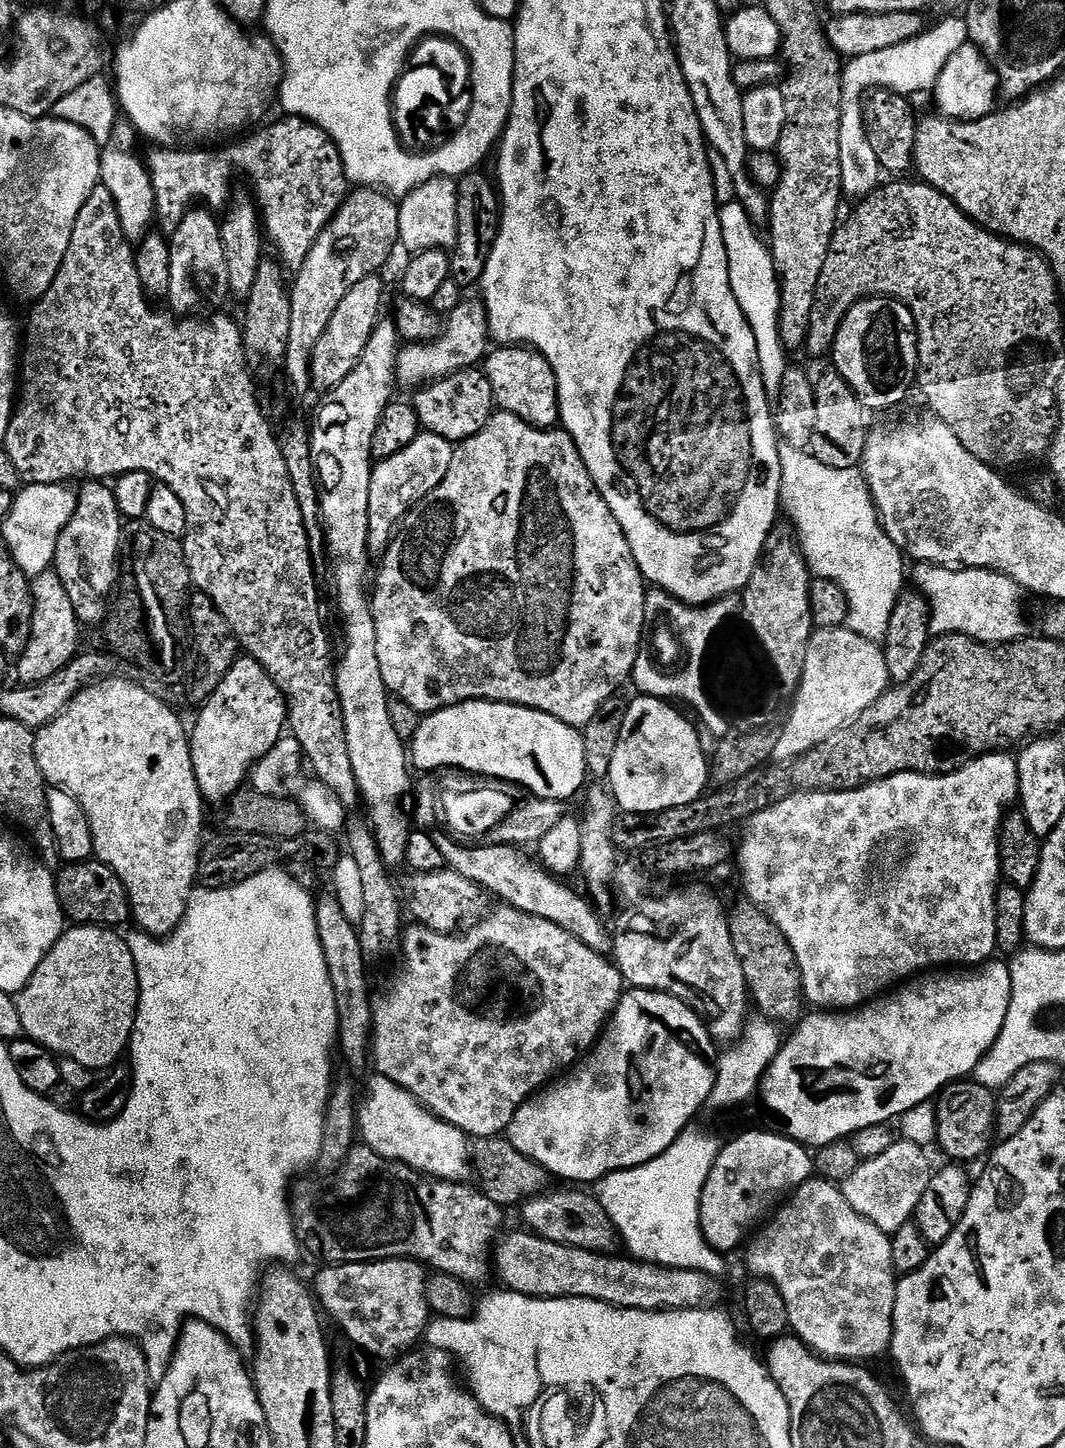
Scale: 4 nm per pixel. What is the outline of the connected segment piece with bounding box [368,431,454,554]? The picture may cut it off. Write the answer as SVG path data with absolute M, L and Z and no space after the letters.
M421 431L419 436L410 442L398 454L379 461L372 469L370 478L370 504L368 506L368 550L372 554L383 554L398 525L408 515L410 509L422 498L429 496L446 478L446 470L450 470L453 441L435 436L433 432Z

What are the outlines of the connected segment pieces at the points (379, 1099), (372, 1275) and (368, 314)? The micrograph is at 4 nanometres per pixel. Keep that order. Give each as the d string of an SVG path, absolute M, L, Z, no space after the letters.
M372 1074L368 1080L368 1097L358 1104L358 1136L382 1158L410 1166L433 1180L464 1182L470 1176L470 1140L445 1120L439 1120L402 1086L390 1078Z
M371 1260L369 1264L329 1264L321 1269L316 1288L314 1284L319 1307L332 1315L333 1322L362 1351L399 1357L422 1340L430 1323L426 1302L429 1273L419 1260Z
M376 274L367 276L350 290L350 294L346 294L346 298L342 298L342 302L338 302L338 310L312 352L312 384L315 387L329 390L338 386L358 365L372 331L382 316L380 303L384 300L384 284L380 278Z

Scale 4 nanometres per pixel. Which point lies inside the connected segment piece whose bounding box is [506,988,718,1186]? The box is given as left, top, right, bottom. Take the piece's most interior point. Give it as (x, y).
(628, 1099)

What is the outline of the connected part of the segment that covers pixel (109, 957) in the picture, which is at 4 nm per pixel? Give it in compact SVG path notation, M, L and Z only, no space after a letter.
M108 926L69 927L59 942L48 951L15 1001L27 1039L36 1040L49 1052L78 1062L83 1068L111 1069L119 1061L116 1059L123 1052L125 1055L129 1047L140 1001L138 970L134 966L134 954L130 954L127 939L111 932Z

